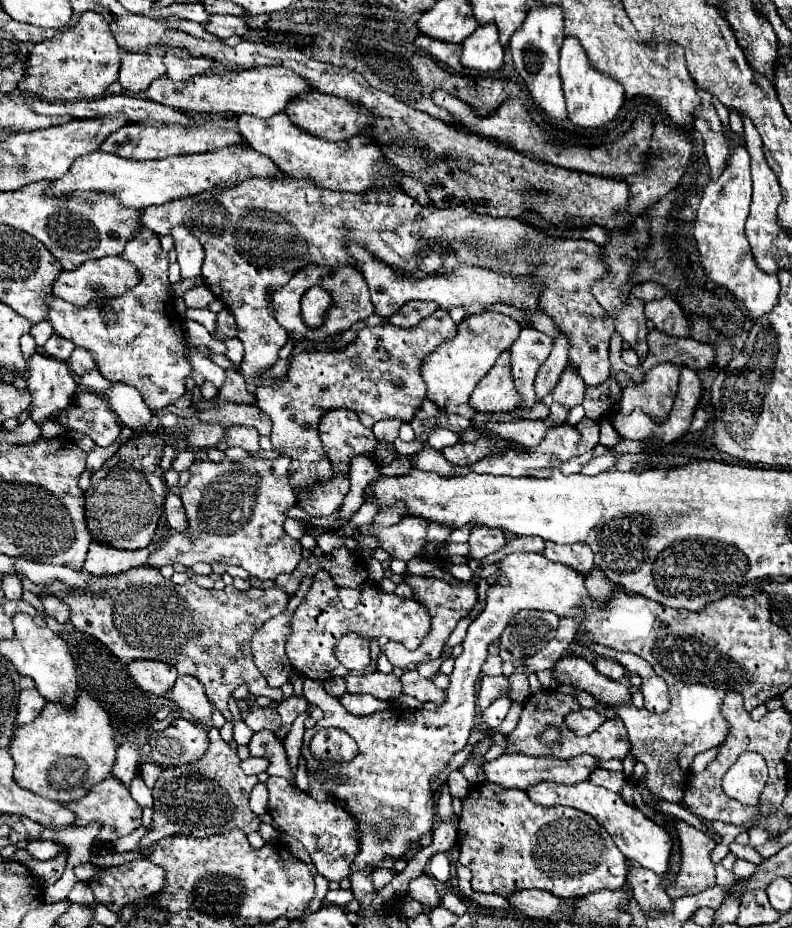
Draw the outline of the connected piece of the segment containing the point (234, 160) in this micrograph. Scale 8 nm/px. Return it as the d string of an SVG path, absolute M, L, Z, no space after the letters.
M229 146L223 150L215 150L215 152L207 152L207 154L191 154L185 158L165 158L159 162L135 162L135 160L125 160L119 158L115 154L107 154L103 150L95 150L91 154L79 156L73 166L69 168L69 172L61 178L51 182L49 190L51 194L71 194L71 192L103 192L107 196L115 196L123 206L127 208L147 208L147 206L159 206L165 204L169 200L181 198L181 196L191 196L191 194L199 194L203 190L211 190L215 186L223 186L223 184L235 184L241 182L245 178L251 176L259 176L259 178L271 178L277 176L279 168L267 158L261 156L259 152L255 152L251 146Z

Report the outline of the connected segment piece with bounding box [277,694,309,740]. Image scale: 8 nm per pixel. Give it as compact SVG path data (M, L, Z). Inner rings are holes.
M293 694L291 698L279 702L277 712L279 712L281 722L283 722L283 730L279 730L279 734L277 734L279 740L283 740L283 738L287 736L287 732L291 730L293 720L295 720L301 712L305 712L307 706L309 706L309 704L307 704L307 698L303 698L303 694L301 694L301 696L295 696L295 694Z

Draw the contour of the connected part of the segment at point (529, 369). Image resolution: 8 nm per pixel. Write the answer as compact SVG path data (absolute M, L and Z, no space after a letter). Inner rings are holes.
M529 322L527 326L521 326L521 336L508 350L515 390L521 396L521 404L517 408L525 410L539 402L533 382L541 364L549 358L551 346L553 340L547 334L535 330Z

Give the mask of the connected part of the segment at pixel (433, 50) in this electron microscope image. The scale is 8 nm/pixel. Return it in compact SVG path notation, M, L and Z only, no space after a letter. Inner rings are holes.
M419 34L419 36L415 38L415 46L417 46L423 54L427 52L429 56L445 62L449 68L453 68L453 70L457 70L457 72L463 70L463 66L461 66L461 62L459 62L459 58L461 58L461 44L441 42L441 40L431 38L431 36L427 36L427 34Z

